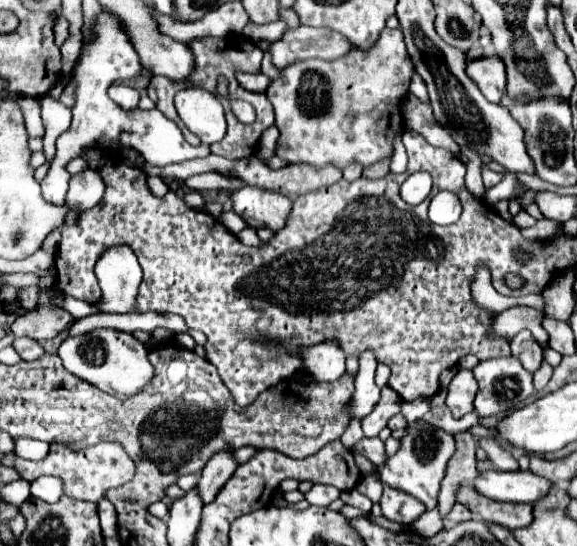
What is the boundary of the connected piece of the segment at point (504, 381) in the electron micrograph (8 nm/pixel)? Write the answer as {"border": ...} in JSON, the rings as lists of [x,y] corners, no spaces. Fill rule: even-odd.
{"border":[[[512,355],[506,359],[488,359],[472,369],[474,379],[478,381],[478,393],[474,399],[474,409],[480,417],[490,417],[496,413],[504,413],[516,409],[526,397],[534,393],[532,373],[524,371],[524,367]]]}

